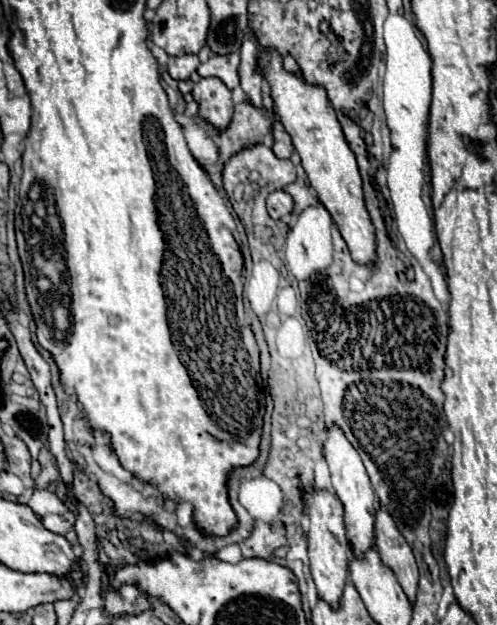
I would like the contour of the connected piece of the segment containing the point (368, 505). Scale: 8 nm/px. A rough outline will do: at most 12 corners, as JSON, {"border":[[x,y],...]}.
{"border":[[338,425],[324,457],[354,553],[374,545],[370,477]]}

